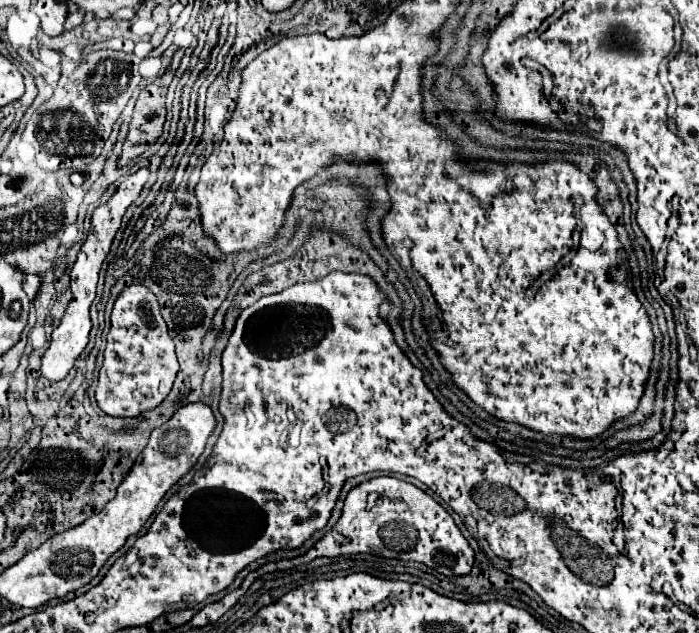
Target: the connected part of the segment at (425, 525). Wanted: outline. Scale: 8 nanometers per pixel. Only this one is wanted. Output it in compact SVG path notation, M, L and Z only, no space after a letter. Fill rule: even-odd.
M381 476L353 488L345 498L341 520L331 532L315 544L305 556L309 562L319 556L351 556L351 554L381 554L385 558L413 560L429 566L443 576L467 576L475 562L475 552L453 522L451 514L437 504L425 490L411 482ZM369 492L379 494L373 508L369 508Z

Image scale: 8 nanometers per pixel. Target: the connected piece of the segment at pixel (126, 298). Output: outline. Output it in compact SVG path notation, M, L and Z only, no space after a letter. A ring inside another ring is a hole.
M141 284L125 288L115 300L111 312L105 360L99 370L99 408L109 416L121 418L135 418L147 410L153 410L171 392L177 372L179 362L175 356L175 344L167 334L167 324L159 312L155 294Z

